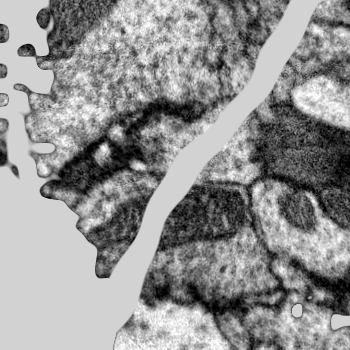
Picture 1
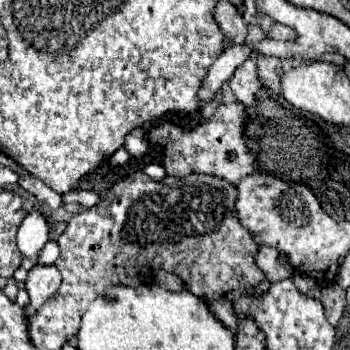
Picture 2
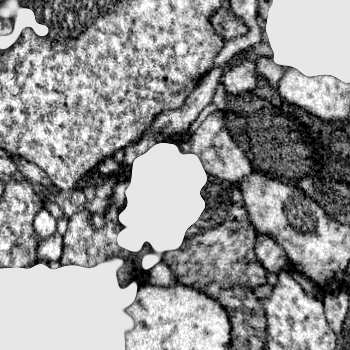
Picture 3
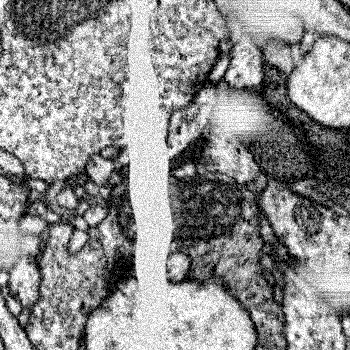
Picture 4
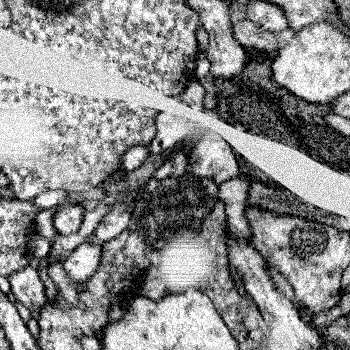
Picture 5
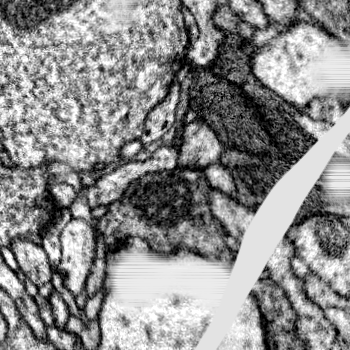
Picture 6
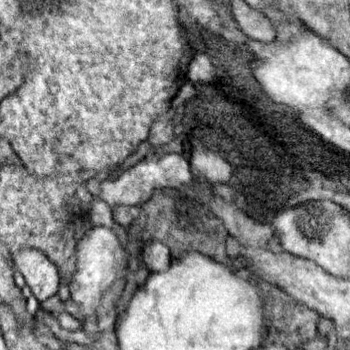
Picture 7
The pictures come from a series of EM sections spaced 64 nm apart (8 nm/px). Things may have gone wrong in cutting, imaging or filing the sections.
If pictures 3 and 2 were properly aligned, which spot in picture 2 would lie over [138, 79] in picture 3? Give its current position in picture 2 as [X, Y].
[137, 76]

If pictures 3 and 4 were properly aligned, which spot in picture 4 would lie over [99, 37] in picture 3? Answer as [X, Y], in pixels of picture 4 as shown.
[95, 41]

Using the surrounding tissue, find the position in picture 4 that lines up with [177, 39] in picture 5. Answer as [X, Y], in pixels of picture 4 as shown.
[192, 46]

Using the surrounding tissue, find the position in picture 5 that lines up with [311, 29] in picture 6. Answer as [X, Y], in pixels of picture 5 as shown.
[323, 25]

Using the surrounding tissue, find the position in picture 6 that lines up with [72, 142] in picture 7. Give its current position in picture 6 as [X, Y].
[59, 133]

